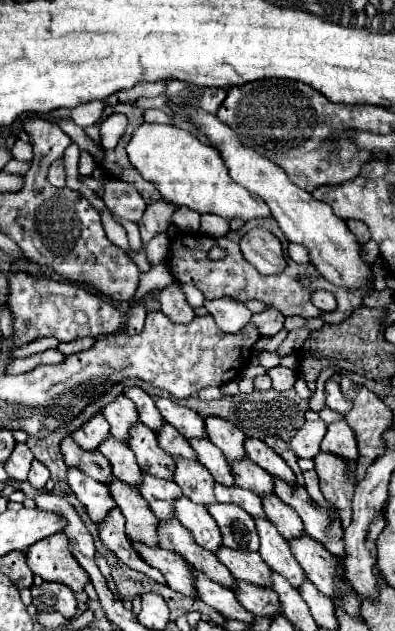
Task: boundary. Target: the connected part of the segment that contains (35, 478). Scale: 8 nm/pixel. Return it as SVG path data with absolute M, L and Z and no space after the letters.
M35 460L33 466L31 466L31 472L29 472L29 484L31 484L33 488L45 488L47 480L49 480L49 470L47 470L47 466L43 466L41 462Z

